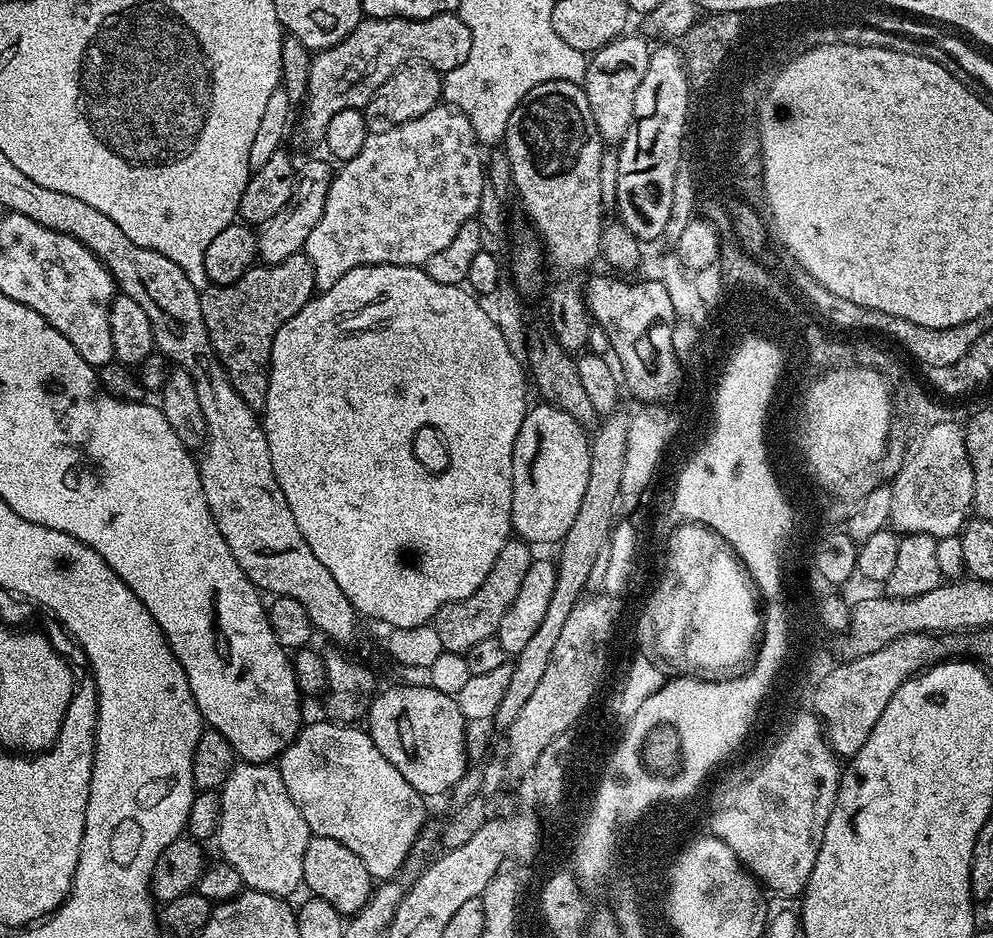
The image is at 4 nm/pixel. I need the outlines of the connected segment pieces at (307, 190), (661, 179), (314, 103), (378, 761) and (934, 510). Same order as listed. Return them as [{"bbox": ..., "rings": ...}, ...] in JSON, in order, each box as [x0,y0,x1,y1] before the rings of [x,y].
[{"bbox":[256,159,334,265],"rings":[[[327,159],[324,160],[308,160],[304,165],[301,163],[296,173],[296,185],[290,202],[286,202],[286,206],[282,206],[282,210],[278,210],[274,218],[259,225],[256,254],[261,265],[286,262],[286,258],[303,252],[306,238],[310,238],[310,230],[318,226],[322,210],[326,210],[326,194],[332,185],[334,168],[331,168],[333,165]]]},{"bbox":[614,42,690,242],"rings":[[[672,42],[657,43],[648,54],[646,78],[642,78],[638,94],[634,94],[634,114],[630,118],[630,126],[624,139],[618,144],[617,198],[614,210],[620,214],[619,223],[641,242],[656,239],[659,241],[670,218],[670,206],[674,202],[674,182],[682,167],[680,139],[683,138],[684,127],[690,120],[690,113],[686,110],[687,86],[688,70],[685,67],[683,51]]]},{"bbox":[298,12,471,141],"rings":[[[456,12],[438,14],[434,18],[425,20],[403,20],[395,16],[389,20],[361,19],[358,26],[342,42],[338,42],[333,48],[317,51],[310,62],[310,82],[308,83],[308,95],[304,97],[302,111],[304,117],[299,117],[298,128],[304,131],[308,140],[323,141],[326,134],[326,126],[330,126],[330,118],[338,114],[338,110],[350,110],[359,108],[364,110],[375,96],[384,82],[400,67],[409,62],[428,64],[437,72],[445,74],[460,66],[469,57],[471,48],[470,29],[466,26],[460,15]]]},{"bbox":[278,718,426,882],"rings":[[[327,718],[317,724],[305,723],[292,745],[278,757],[278,767],[312,835],[342,842],[366,862],[366,870],[377,881],[384,882],[399,872],[424,827],[426,800],[374,746],[367,731],[356,727],[360,726]]]},{"bbox":[890,421,974,540],"rings":[[[953,421],[929,423],[920,433],[916,449],[890,481],[890,524],[897,533],[930,534],[937,540],[963,529],[974,505],[974,470],[964,441],[964,428]]]}]

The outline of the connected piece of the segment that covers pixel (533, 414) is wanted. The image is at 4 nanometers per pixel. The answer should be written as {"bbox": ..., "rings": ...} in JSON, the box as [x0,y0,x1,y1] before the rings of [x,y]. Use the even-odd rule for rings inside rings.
{"bbox":[512,402,590,546],"rings":[[[543,402],[529,407],[528,413],[522,418],[522,430],[518,430],[518,438],[514,438],[514,454],[512,455],[512,530],[519,539],[527,540],[533,546],[539,544],[559,545],[563,540],[566,530],[570,530],[574,517],[578,515],[578,506],[582,506],[582,494],[586,494],[586,482],[590,479],[590,443],[589,433],[584,433],[585,425],[579,420],[570,418],[570,414],[566,414],[566,410],[558,410],[552,404]]]}

